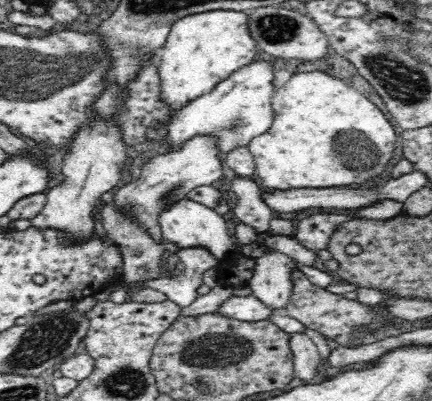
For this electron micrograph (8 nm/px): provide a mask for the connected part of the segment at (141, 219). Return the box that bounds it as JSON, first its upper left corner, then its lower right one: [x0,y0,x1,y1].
[112,133,223,245]

